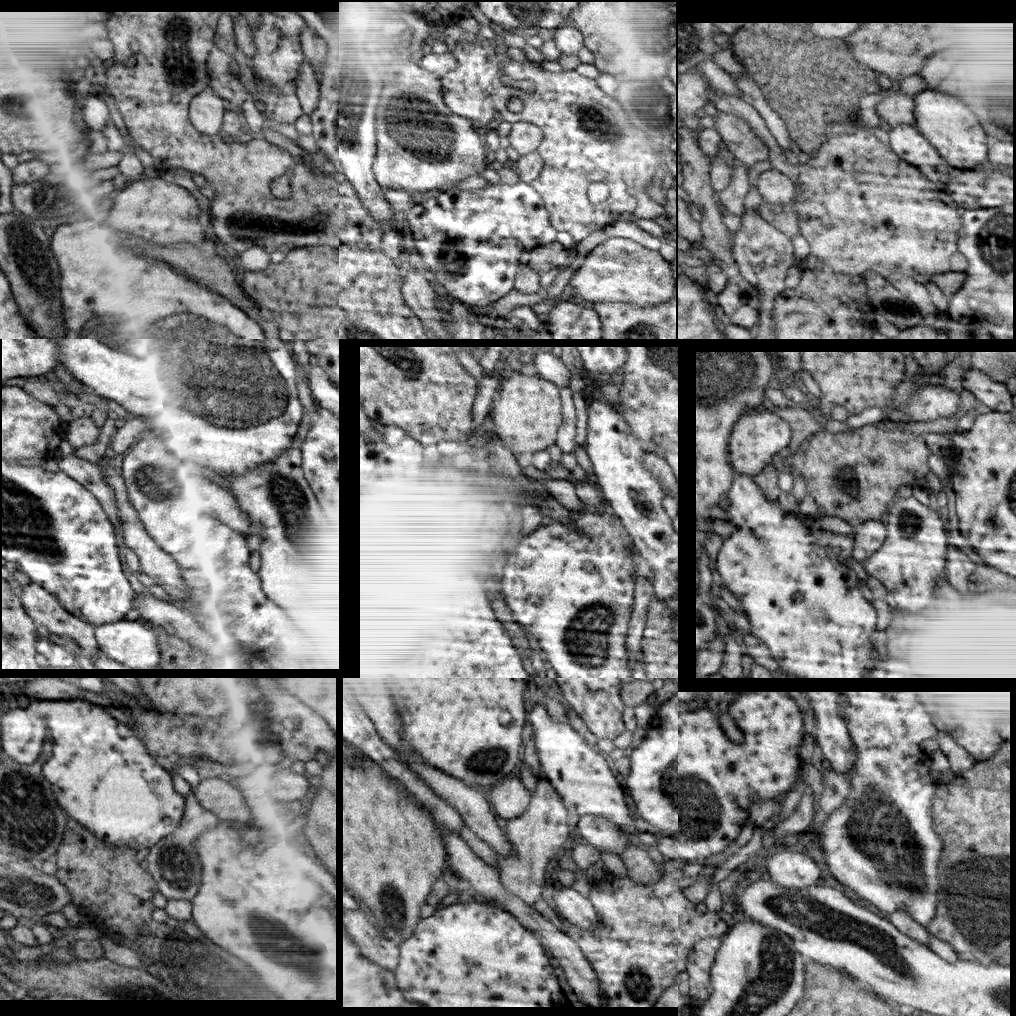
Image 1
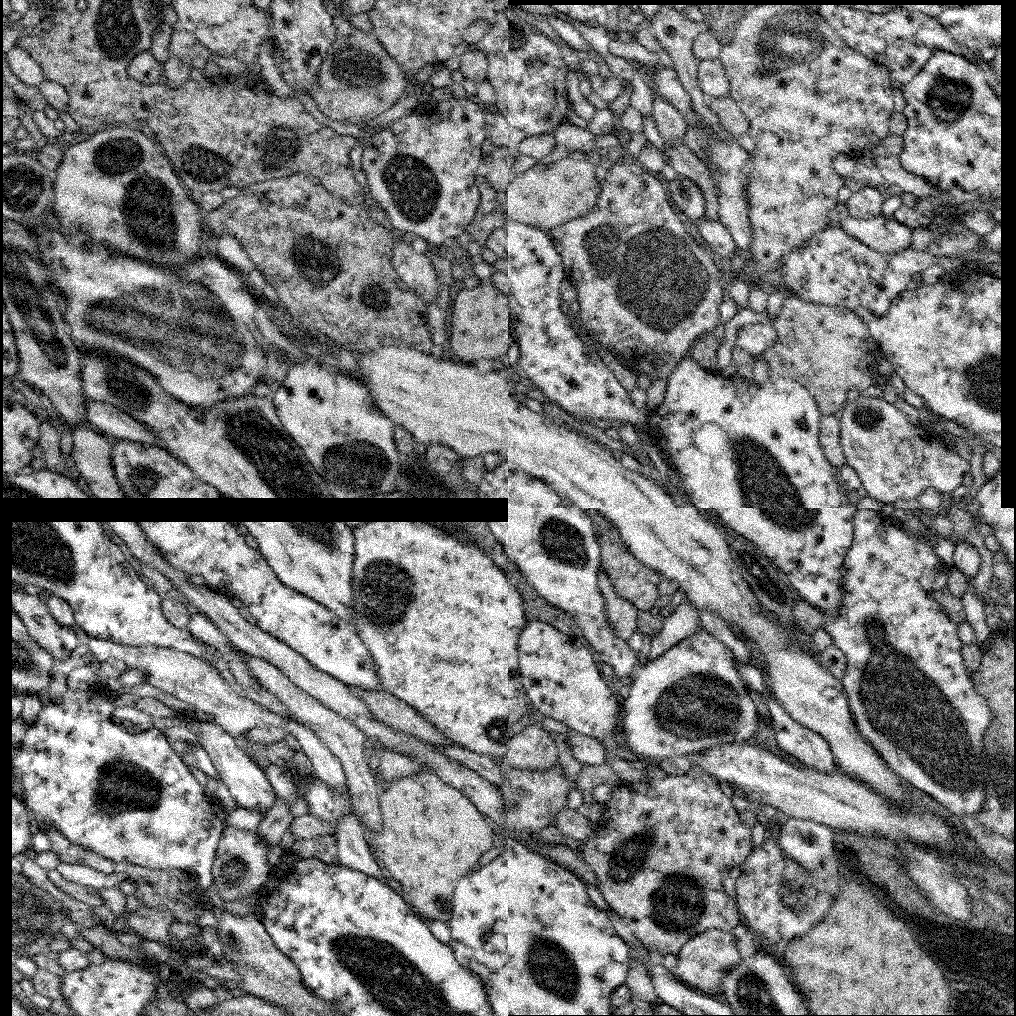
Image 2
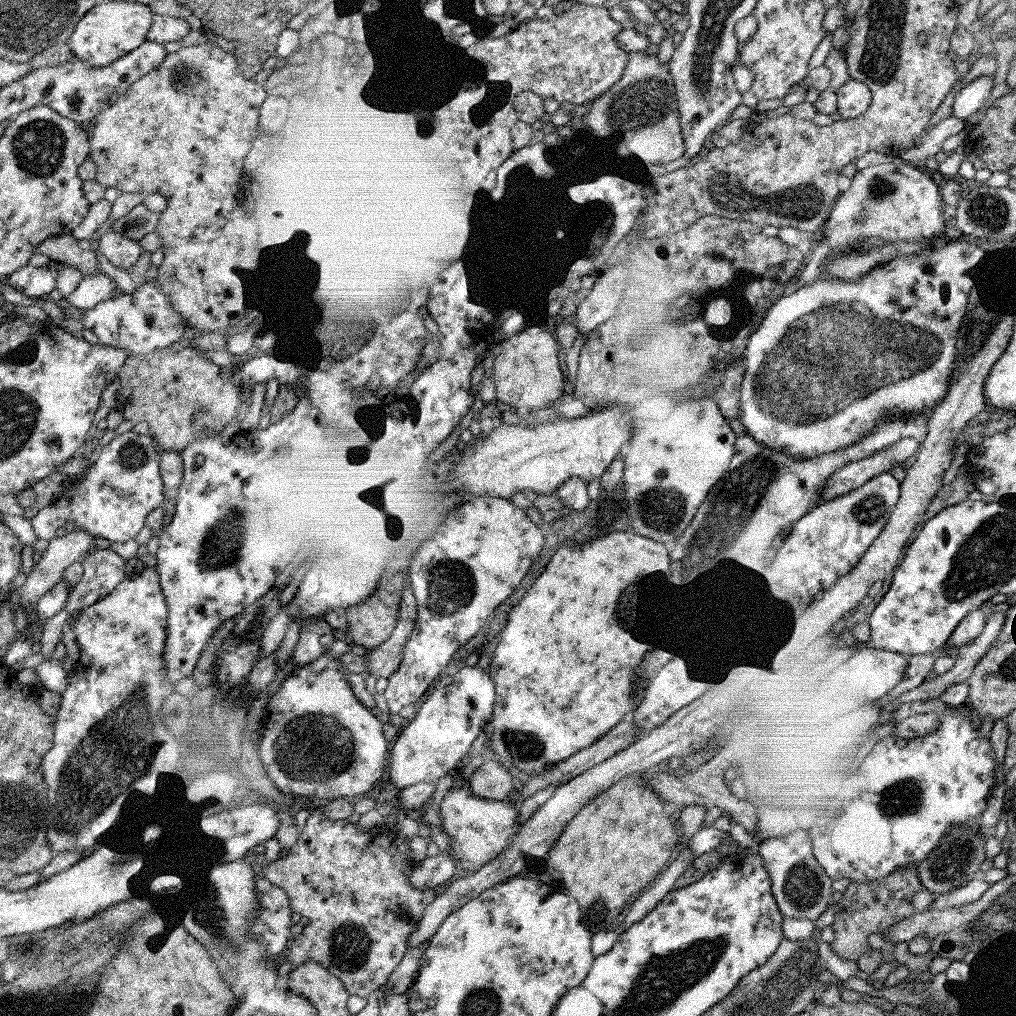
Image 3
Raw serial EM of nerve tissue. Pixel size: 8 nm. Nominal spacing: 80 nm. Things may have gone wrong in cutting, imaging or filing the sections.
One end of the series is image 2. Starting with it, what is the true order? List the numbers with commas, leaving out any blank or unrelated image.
2, 3, 1

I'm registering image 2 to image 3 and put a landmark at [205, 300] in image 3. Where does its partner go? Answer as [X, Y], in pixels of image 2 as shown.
[787, 258]

